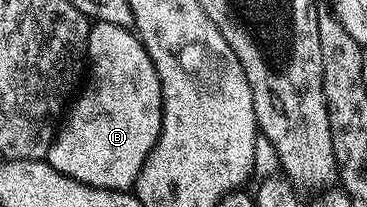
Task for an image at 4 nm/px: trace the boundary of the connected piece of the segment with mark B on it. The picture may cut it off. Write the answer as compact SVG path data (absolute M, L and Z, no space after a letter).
M95 22L91 27L87 37L86 61L89 63L89 74L91 70L91 79L88 80L87 87L86 82L82 87L83 95L81 90L78 97L70 103L45 160L50 166L57 168L57 172L86 186L130 191L161 136L163 93L157 68L153 68L153 60L149 60L149 52L145 52L138 34L126 26L104 22Z

